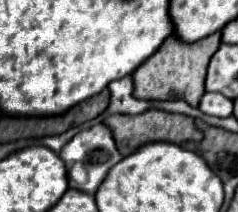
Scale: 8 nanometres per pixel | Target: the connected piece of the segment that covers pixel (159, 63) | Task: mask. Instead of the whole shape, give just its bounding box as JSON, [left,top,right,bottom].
[134,31,220,107]

